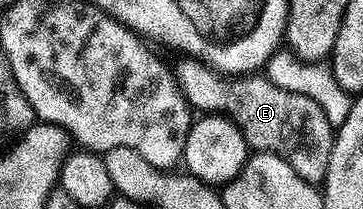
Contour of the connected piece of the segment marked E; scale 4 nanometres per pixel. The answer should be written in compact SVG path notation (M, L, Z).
M179 58L173 64L173 75L188 105L199 114L222 114L234 120L242 132L248 149L255 152L276 152L301 178L322 185L327 178L329 158L333 154L336 129L332 128L325 110L305 98L281 90L263 74L224 74L194 58Z

